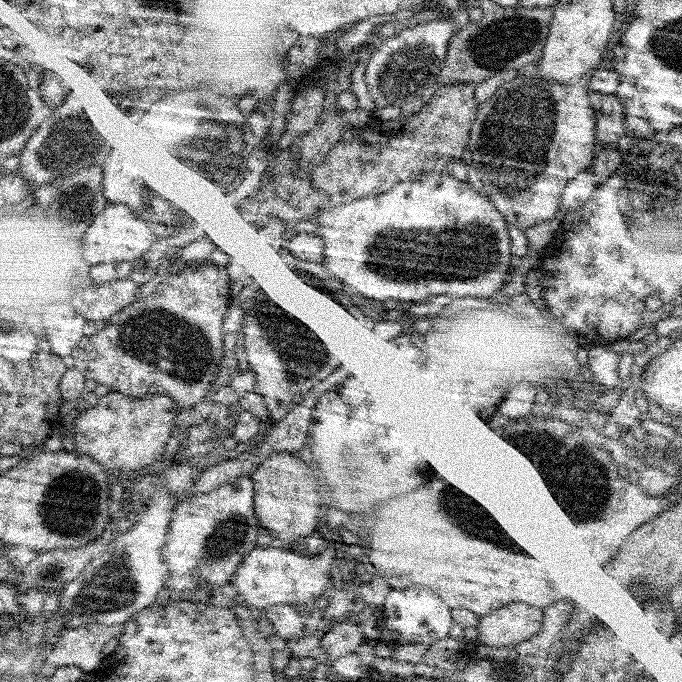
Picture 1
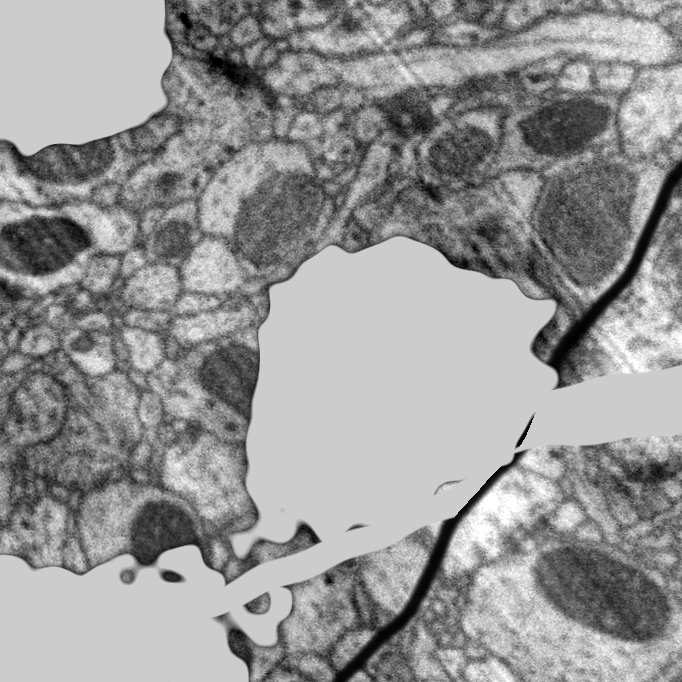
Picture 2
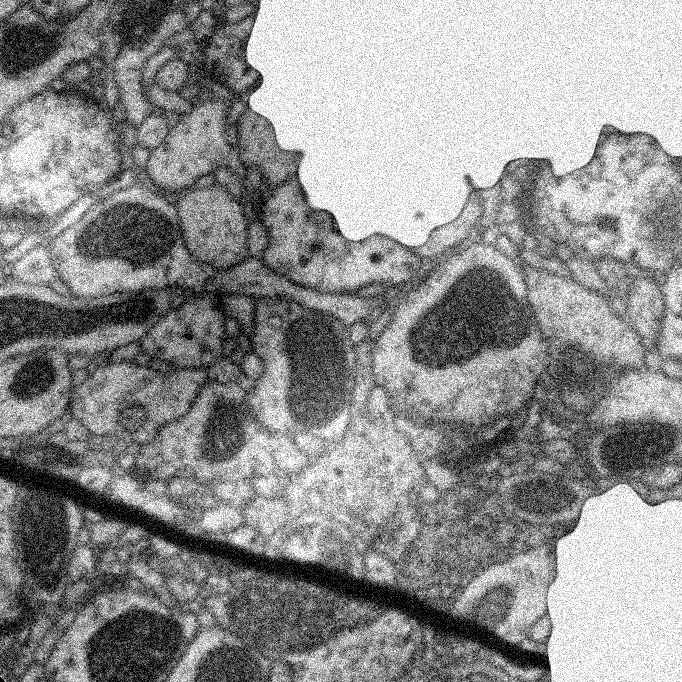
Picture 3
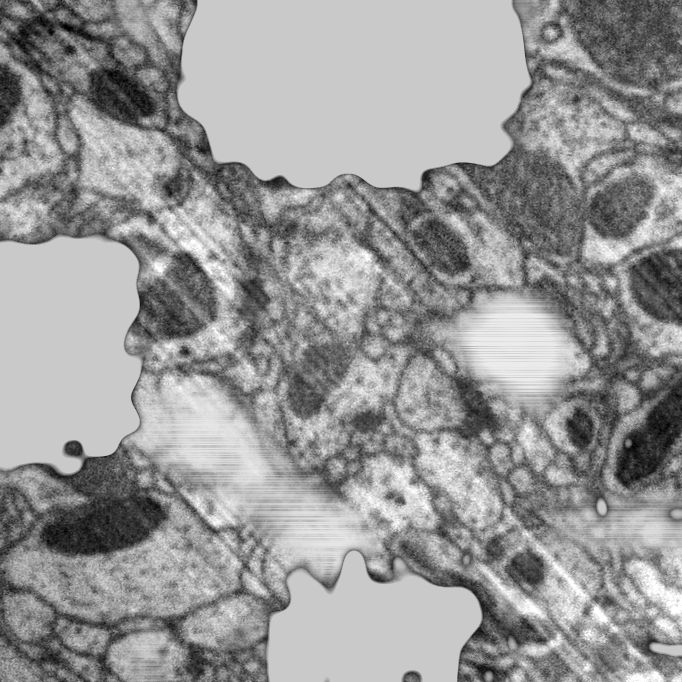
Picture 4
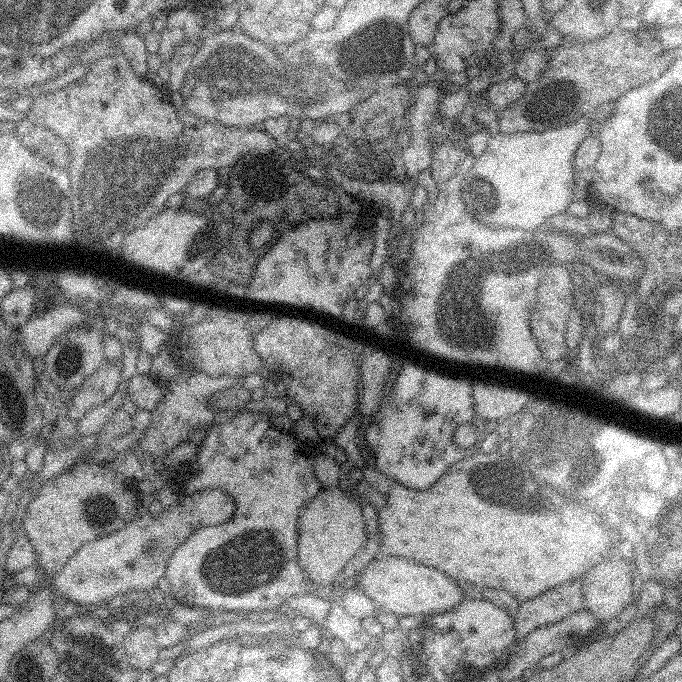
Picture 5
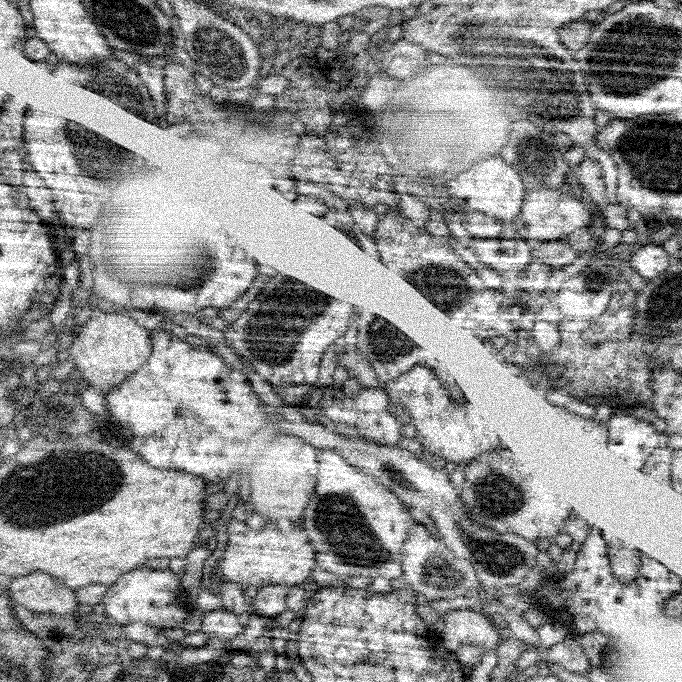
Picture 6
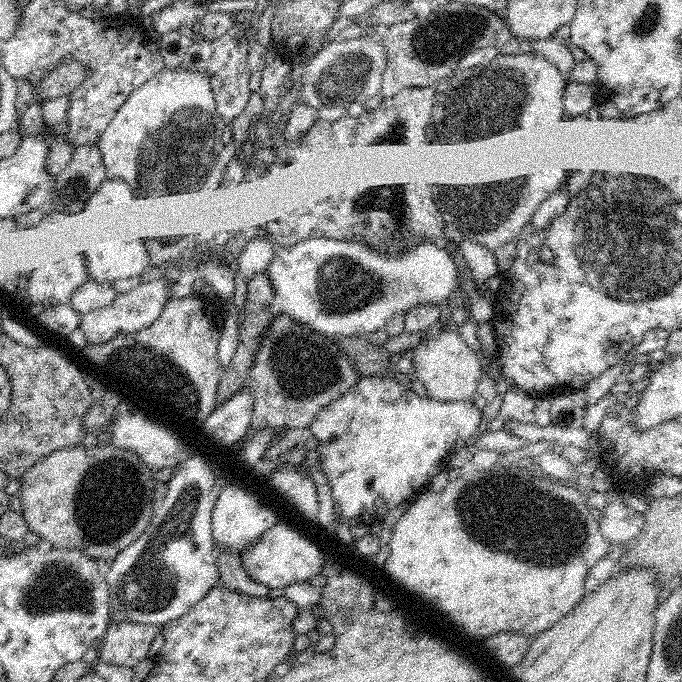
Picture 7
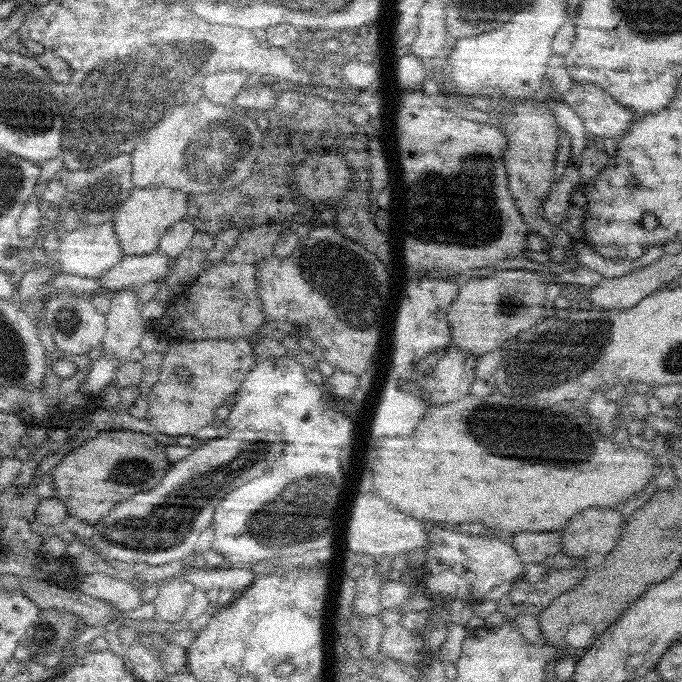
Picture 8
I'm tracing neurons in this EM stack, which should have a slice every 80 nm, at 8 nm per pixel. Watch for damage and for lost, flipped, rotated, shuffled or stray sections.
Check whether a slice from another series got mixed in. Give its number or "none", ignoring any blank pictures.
none

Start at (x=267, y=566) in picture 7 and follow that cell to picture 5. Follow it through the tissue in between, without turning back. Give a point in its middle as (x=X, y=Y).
(x=402, y=587)

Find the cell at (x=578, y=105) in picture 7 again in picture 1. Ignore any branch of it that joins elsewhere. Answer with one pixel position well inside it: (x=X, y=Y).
(x=610, y=116)

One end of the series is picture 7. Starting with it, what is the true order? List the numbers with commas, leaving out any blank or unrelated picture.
7, 2, 1, 6, 3, 8, 4, 5

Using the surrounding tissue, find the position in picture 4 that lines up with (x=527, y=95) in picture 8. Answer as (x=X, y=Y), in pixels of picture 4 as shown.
(x=95, y=188)

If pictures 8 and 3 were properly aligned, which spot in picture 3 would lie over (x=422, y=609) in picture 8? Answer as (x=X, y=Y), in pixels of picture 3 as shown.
(x=176, y=44)

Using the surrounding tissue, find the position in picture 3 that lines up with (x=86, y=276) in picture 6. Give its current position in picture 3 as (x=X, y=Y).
(x=502, y=249)

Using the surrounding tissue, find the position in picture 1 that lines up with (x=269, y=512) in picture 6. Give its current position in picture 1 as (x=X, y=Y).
(x=293, y=535)

